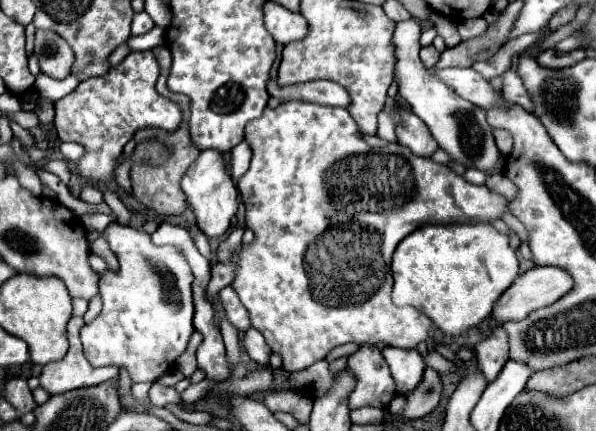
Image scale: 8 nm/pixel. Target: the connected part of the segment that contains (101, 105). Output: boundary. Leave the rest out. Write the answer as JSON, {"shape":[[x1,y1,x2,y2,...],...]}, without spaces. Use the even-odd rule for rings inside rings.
{"shape":[[150,50,130,52,118,66,110,68,108,76,88,78,88,80,80,82,74,92,70,92,68,96,64,96,56,102,54,128,58,132,60,142,78,142,86,148,86,154,78,162,80,176,84,176,86,180,90,180,90,178,92,180,108,180,114,172,114,162,122,154,124,144,134,136,134,132,138,128,146,128,146,126,156,126,162,130,176,130,178,128,178,124,182,120,182,112,174,102,170,102,168,98,160,96,154,90,156,78,158,78,158,64,156,64,154,54]]}

